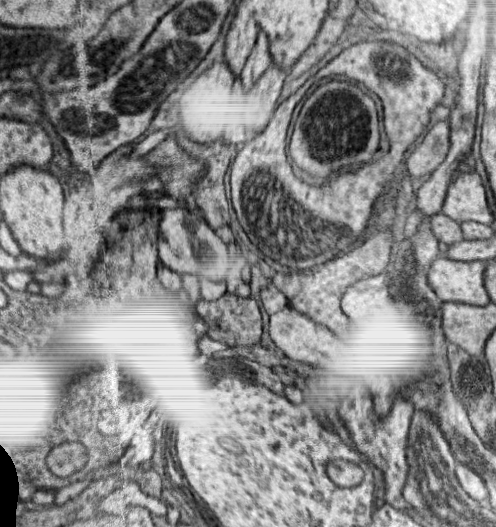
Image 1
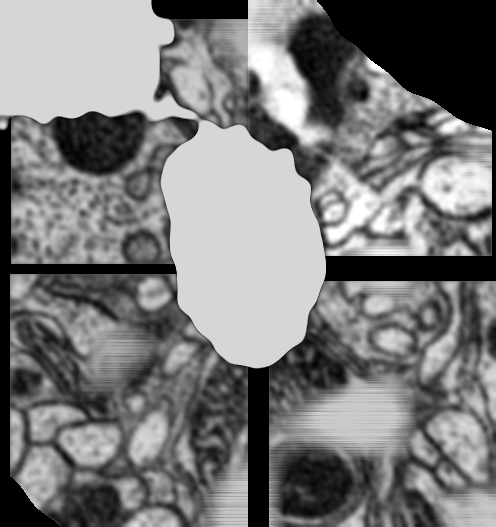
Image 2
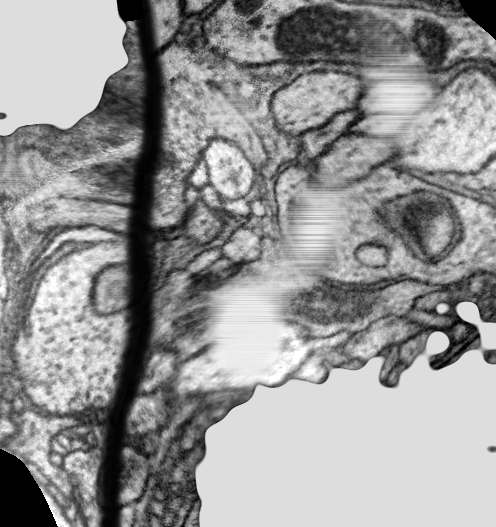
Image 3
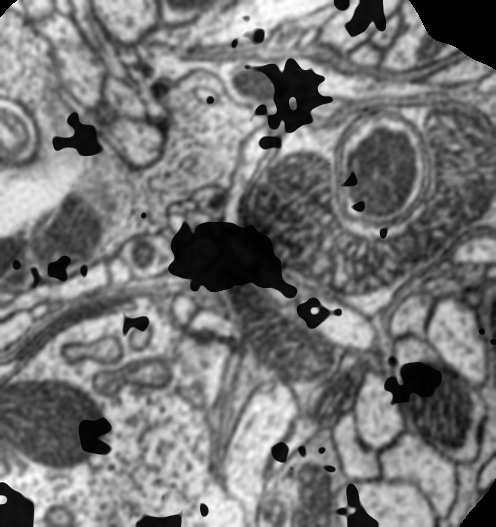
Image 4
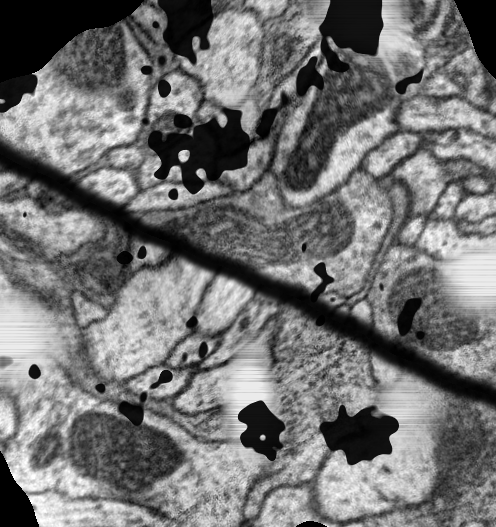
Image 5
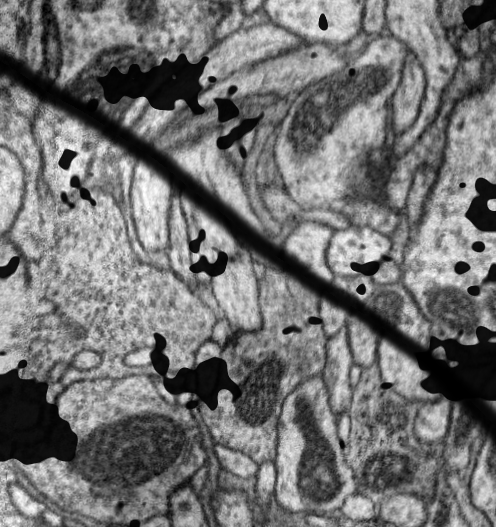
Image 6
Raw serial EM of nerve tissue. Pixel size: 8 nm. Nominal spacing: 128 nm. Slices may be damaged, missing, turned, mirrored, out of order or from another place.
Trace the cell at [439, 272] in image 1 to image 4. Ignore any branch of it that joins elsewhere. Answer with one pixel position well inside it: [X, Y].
[379, 418]

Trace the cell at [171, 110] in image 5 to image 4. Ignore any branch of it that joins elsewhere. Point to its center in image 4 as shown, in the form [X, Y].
[422, 465]

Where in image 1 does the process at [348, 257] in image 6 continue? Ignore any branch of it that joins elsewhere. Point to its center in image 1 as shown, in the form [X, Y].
[467, 204]

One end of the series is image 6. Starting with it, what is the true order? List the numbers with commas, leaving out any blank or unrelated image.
6, 5, 3, 1, 2, 4

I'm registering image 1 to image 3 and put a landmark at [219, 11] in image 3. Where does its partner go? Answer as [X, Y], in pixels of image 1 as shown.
[64, 155]

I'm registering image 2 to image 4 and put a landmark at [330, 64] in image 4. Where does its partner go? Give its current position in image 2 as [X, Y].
[440, 434]

